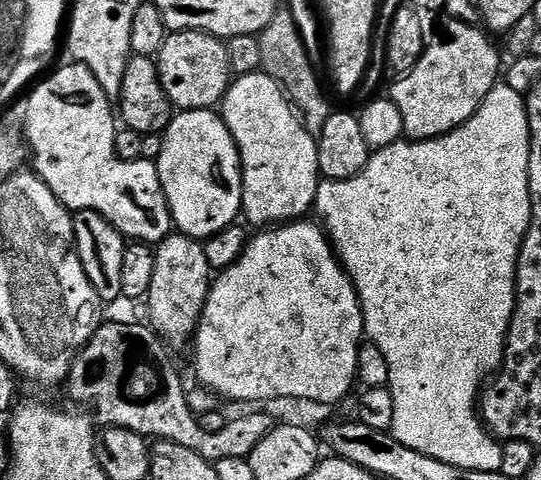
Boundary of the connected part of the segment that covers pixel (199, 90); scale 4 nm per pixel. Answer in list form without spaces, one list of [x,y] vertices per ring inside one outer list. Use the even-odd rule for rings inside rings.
[[[171,32],[159,50],[157,63],[161,86],[165,90],[169,102],[176,109],[184,112],[192,112],[202,108],[211,110],[222,105],[223,95],[231,87],[233,73],[229,62],[229,54],[227,53],[227,45],[220,37],[211,36],[207,32]]]

